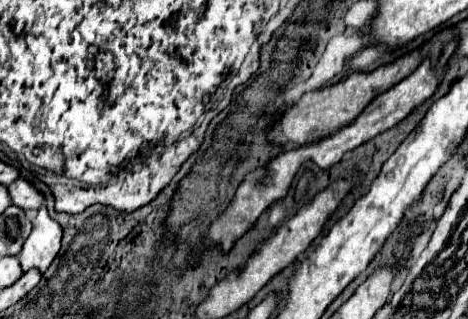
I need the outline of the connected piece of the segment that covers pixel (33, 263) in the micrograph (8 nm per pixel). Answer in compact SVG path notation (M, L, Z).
M41 207L33 219L33 231L27 237L19 257L23 271L37 267L45 273L61 249L61 237L63 227L49 217L47 207Z

